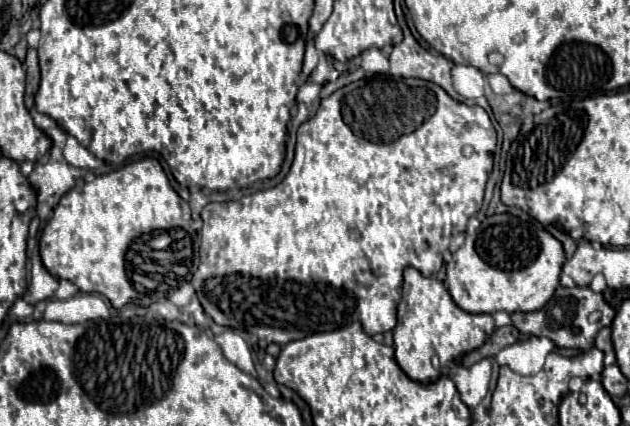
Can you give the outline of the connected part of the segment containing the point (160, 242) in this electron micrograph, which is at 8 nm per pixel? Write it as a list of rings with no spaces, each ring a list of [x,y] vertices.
[[[144,158],[138,162],[132,162],[120,170],[114,170],[110,174],[96,176],[92,182],[86,182],[82,188],[72,188],[58,206],[54,208],[52,220],[46,224],[42,236],[40,236],[40,258],[44,268],[58,280],[70,280],[80,292],[98,292],[110,300],[114,308],[122,308],[124,304],[138,300],[138,304],[152,304],[156,298],[156,292],[138,292],[134,288],[132,278],[126,272],[126,256],[150,256],[154,264],[164,266],[170,274],[170,288],[178,286],[180,282],[188,282],[194,266],[194,242],[192,242],[192,218],[188,204],[172,190],[160,162],[156,158]]]

